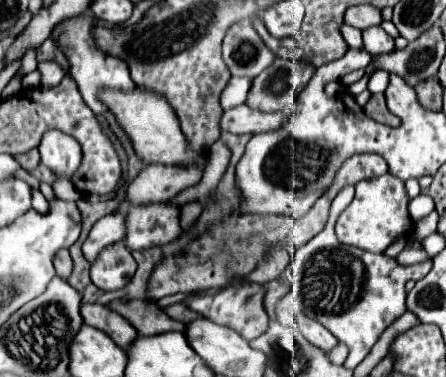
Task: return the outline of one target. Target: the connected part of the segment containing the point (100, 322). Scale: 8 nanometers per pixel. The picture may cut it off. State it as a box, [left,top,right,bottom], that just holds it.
[81,304,137,350]

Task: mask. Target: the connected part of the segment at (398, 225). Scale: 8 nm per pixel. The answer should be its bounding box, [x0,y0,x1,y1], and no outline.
[335,172,413,254]

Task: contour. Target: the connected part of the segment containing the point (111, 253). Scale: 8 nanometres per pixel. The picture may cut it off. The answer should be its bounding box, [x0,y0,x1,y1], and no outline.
[91,242,137,290]

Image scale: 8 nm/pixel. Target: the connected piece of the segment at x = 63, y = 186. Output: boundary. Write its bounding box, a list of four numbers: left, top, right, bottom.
[53,176,81,202]

